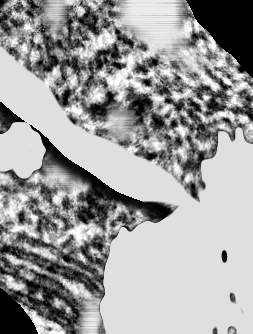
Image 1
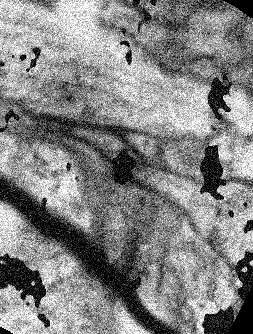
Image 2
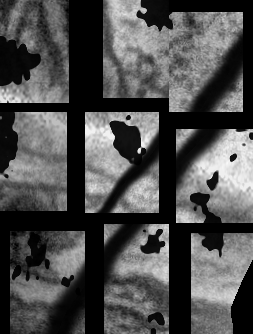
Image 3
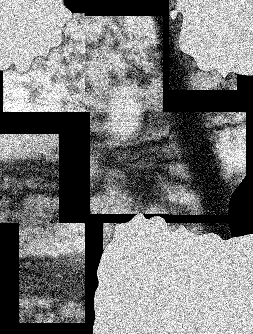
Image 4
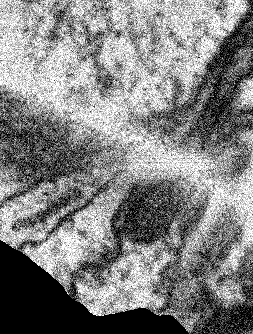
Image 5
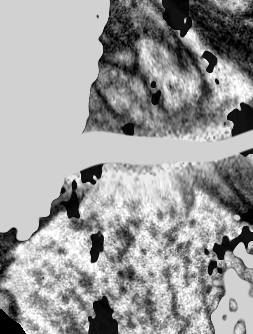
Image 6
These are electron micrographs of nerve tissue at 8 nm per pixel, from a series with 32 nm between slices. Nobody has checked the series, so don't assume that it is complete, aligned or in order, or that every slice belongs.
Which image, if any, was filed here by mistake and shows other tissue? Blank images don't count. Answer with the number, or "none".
1

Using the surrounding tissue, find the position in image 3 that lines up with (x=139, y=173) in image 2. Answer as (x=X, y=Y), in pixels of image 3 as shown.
(x=59, y=171)

